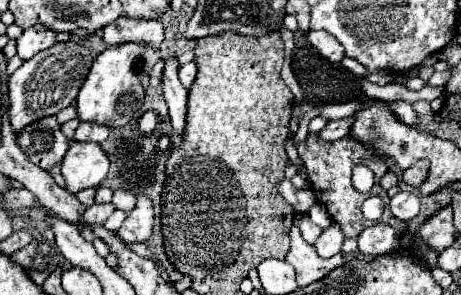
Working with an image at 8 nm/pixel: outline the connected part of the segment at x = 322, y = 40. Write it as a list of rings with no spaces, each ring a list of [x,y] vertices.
[[[310,32],[308,34],[308,40],[310,44],[324,56],[328,58],[330,62],[340,62],[344,58],[344,50],[342,46],[336,42],[334,36],[326,34],[326,32]]]

